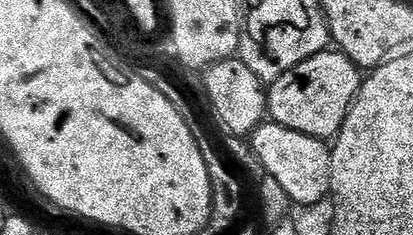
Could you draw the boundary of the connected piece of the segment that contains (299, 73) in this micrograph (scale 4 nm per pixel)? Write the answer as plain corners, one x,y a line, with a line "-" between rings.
327,49
292,68
269,84
267,105
269,118
320,140
335,138
363,81
359,66
344,53

